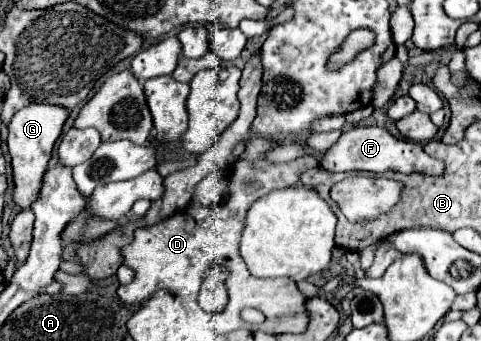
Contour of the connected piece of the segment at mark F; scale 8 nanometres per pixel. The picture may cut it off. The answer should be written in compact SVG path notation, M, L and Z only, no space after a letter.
M350 127L326 151L320 165L326 171L372 171L372 173L396 171L396 173L422 173L422 175L444 173L444 161L426 155L422 143L410 139L396 139L382 127Z

